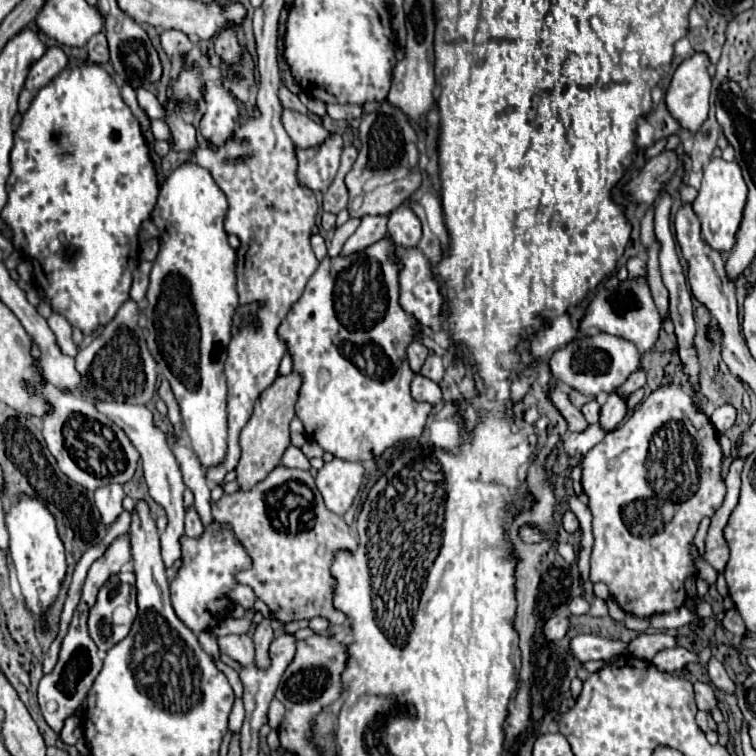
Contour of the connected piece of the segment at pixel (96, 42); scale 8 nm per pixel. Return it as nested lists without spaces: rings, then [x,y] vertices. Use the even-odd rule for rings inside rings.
[[[103,31],[94,35],[87,44],[88,60],[97,64],[109,62],[109,50]]]

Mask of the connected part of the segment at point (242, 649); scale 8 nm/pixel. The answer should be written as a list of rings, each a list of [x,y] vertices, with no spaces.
[[[223,636],[219,638],[219,648],[223,654],[231,656],[233,660],[241,662],[243,666],[251,666],[255,662],[255,650],[253,650],[253,638],[251,636]]]

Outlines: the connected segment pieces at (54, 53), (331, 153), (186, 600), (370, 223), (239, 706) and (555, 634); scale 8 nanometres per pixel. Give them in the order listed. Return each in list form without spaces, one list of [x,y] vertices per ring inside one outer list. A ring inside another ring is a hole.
[[[49,46],[45,50],[45,54],[41,56],[41,60],[35,62],[29,70],[27,82],[19,96],[19,112],[25,112],[29,108],[29,102],[33,100],[33,96],[43,86],[47,86],[59,72],[63,72],[67,68],[67,64],[69,64],[67,54],[59,46]]]
[[[333,134],[329,142],[323,142],[321,146],[313,146],[307,150],[297,150],[299,158],[299,182],[311,190],[325,192],[329,184],[333,182],[337,168],[339,168],[339,158],[341,158],[341,136]]]
[[[211,522],[199,538],[181,536],[181,568],[171,580],[171,604],[177,618],[189,626],[195,634],[213,630],[223,618],[229,616],[231,600],[229,592],[235,588],[235,574],[251,568],[251,558],[233,532],[221,524]]]
[[[389,214],[363,216],[359,228],[345,242],[341,254],[351,254],[351,252],[357,252],[357,250],[363,250],[363,248],[375,244],[377,240],[381,240],[387,234],[387,220],[389,220]]]
[[[237,698],[229,716],[229,730],[235,734],[241,730],[241,724],[243,724],[243,702]]]
[[[553,616],[553,618],[545,620],[545,624],[543,624],[543,628],[541,628],[541,630],[543,630],[543,636],[545,636],[547,640],[557,642],[557,640],[561,640],[561,638],[567,634],[567,628],[569,628],[567,618]]]

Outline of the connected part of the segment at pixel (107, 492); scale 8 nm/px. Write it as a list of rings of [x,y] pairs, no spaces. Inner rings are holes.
[[[109,484],[109,486],[103,486],[95,492],[95,506],[101,514],[101,522],[109,528],[117,518],[119,514],[123,512],[123,502],[125,494],[123,494],[123,488],[117,486],[117,484]]]

